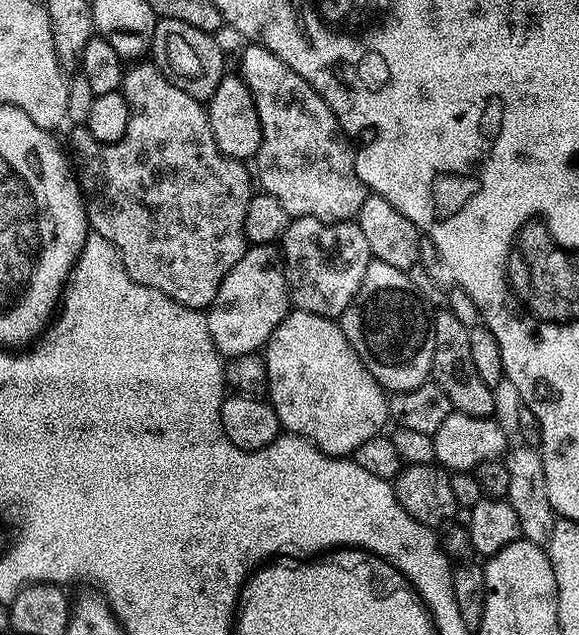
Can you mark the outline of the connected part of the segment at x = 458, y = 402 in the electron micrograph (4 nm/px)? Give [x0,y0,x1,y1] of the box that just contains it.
[431,309,496,418]

